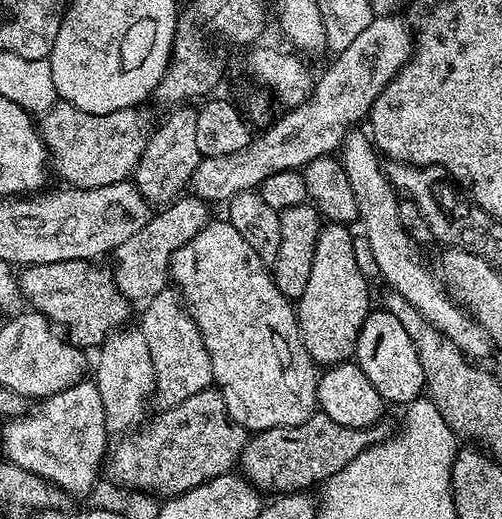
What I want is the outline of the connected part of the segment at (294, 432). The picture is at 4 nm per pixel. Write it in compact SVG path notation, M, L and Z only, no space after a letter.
M318 410L298 428L268 428L250 435L239 461L239 472L262 494L313 490L316 484L317 487L324 485L326 480L339 474L347 462L359 458L363 450L380 444L390 435L391 429L385 422L378 422L371 428L339 426L339 422L331 422L325 412Z

